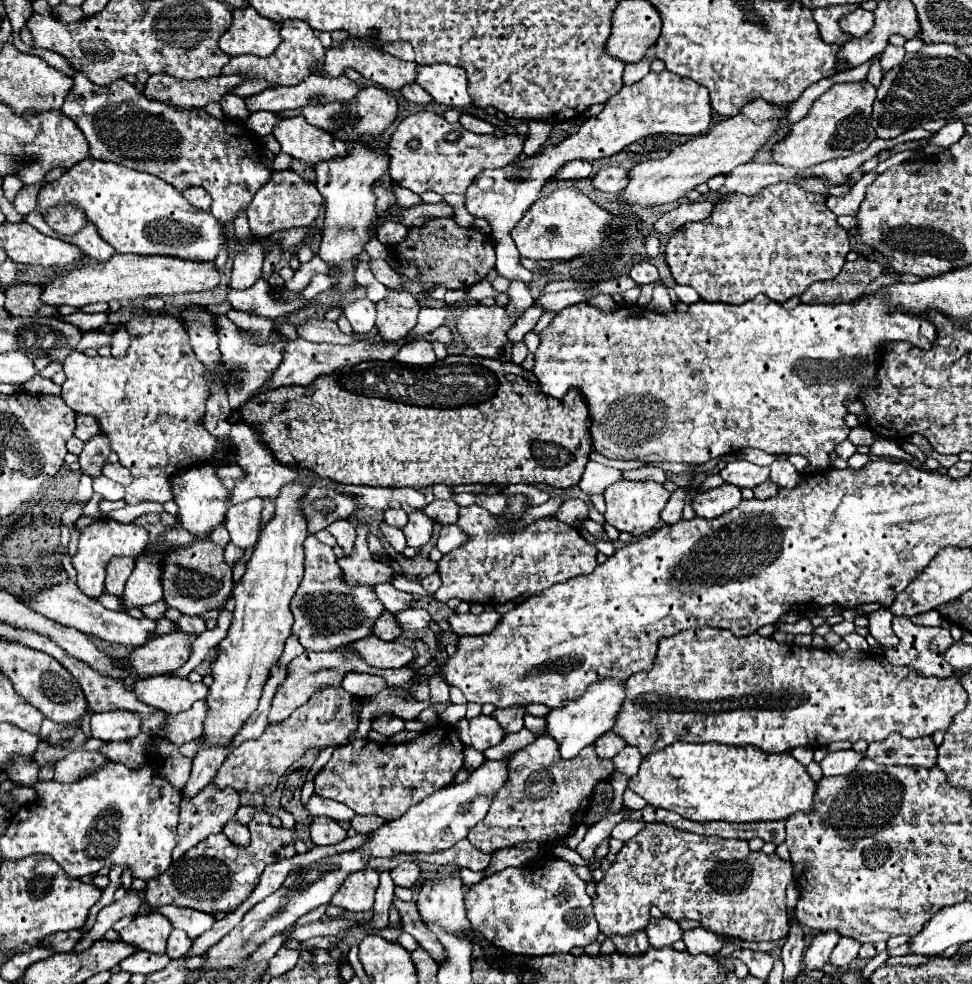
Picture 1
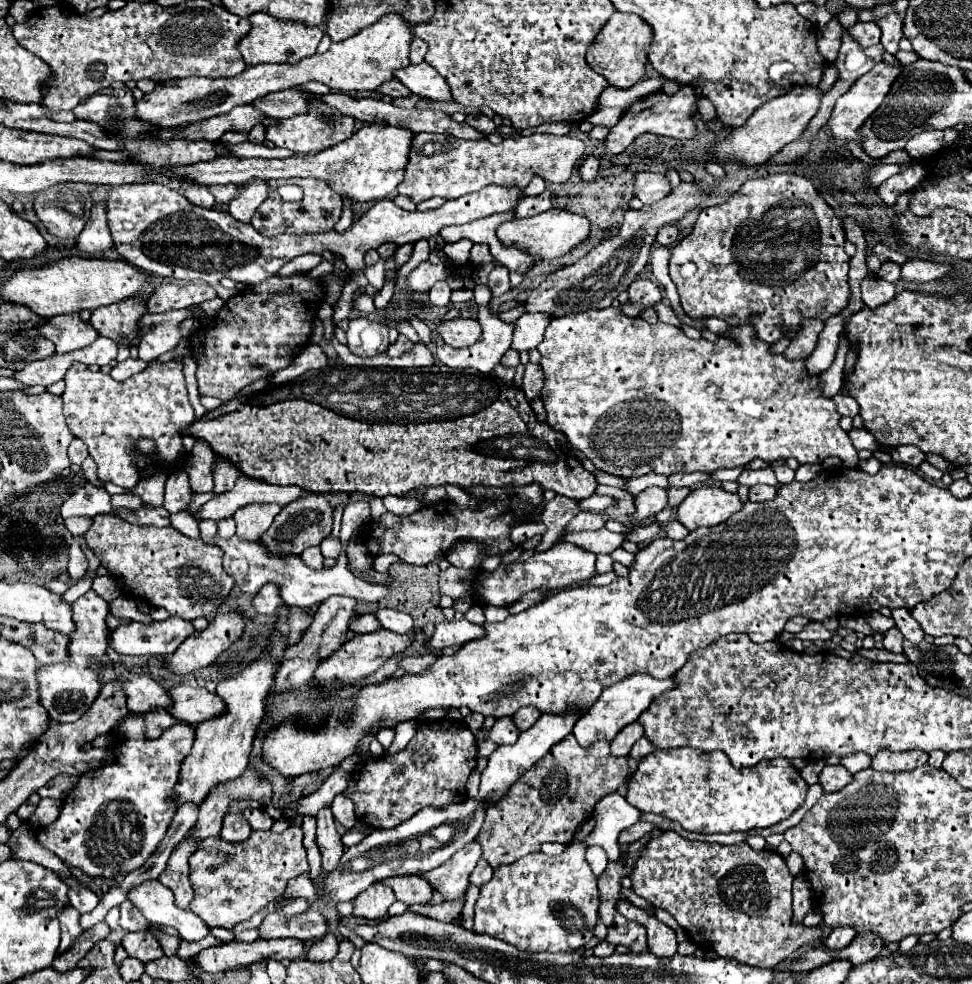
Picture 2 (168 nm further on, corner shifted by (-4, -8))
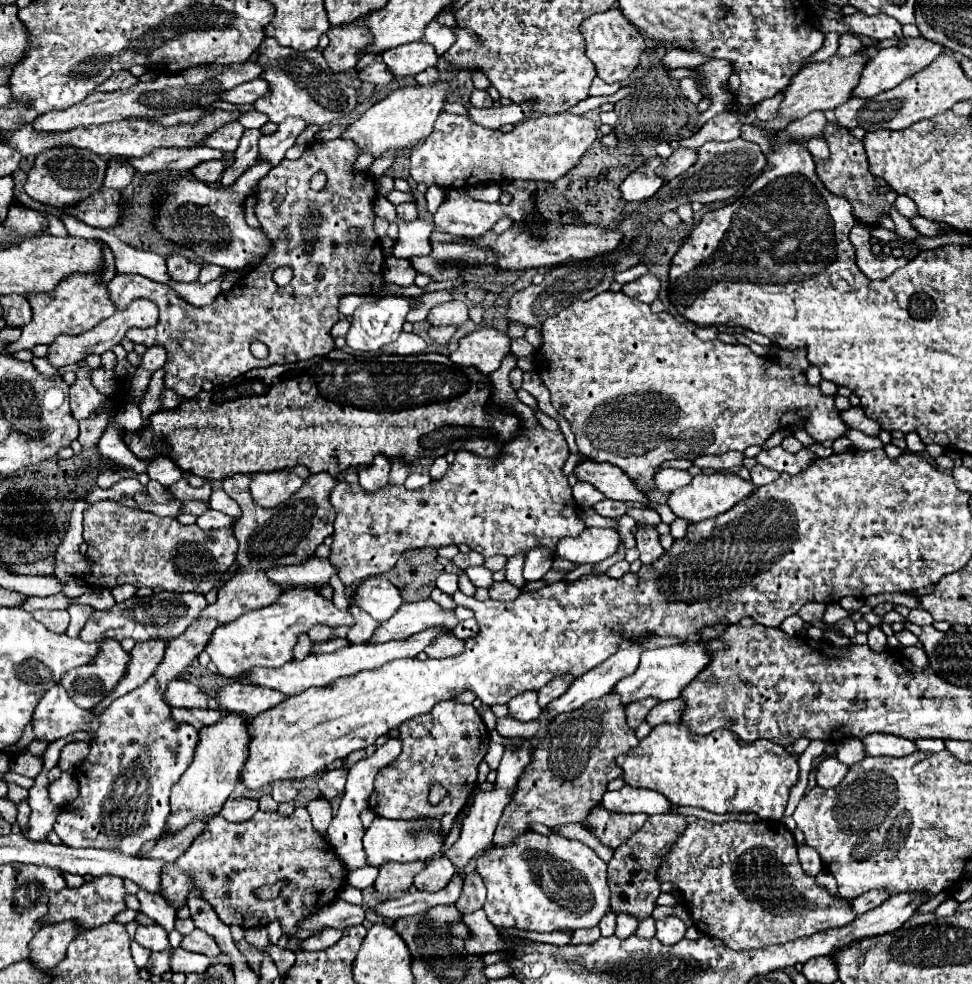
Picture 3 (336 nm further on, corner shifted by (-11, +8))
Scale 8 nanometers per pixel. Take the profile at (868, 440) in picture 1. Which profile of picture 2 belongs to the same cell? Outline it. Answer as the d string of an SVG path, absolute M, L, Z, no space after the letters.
M851 428L849 430L849 438L851 438L851 442L853 442L853 446L857 450L863 450L863 448L877 450L877 440L869 432L865 432L863 428Z

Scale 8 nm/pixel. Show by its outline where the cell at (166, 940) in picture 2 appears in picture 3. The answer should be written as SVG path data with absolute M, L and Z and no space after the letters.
M140 890L138 894L140 900L140 910L152 918L158 926L162 926L166 932L174 930L176 924L176 910L172 904L168 904L166 898L162 898L160 894L150 894L146 890Z

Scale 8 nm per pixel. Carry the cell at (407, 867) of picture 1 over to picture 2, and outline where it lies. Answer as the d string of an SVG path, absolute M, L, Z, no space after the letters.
M395 876L389 880L383 880L383 884L389 884L397 896L397 900L405 904L429 904L433 896L433 886L423 880L421 876Z

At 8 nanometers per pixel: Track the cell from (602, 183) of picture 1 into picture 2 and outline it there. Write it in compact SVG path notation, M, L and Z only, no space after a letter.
M639 172L635 176L635 196L643 204L653 204L671 192L669 178L657 172Z

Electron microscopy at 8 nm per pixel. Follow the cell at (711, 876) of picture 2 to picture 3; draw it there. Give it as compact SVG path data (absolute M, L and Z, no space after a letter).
M696 820L686 826L668 854L664 854L660 860L662 866L656 870L656 878L660 884L670 882L680 888L680 900L690 912L694 928L704 936L720 938L732 950L750 950L792 942L828 928L840 928L856 918L850 902L842 900L840 896L828 896L826 890L816 886L814 878L804 874L800 868L794 836L782 822L758 820L756 824L714 824Z

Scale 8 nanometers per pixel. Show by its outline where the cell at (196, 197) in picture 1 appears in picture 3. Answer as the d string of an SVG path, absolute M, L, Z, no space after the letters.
M220 160L204 162L204 164L200 164L200 166L196 166L196 168L192 170L192 174L194 174L200 182L206 182L206 184L218 184L222 172L224 172L224 162L220 162Z

